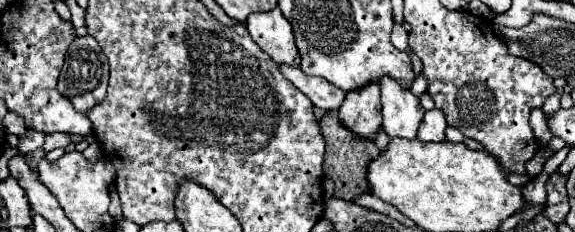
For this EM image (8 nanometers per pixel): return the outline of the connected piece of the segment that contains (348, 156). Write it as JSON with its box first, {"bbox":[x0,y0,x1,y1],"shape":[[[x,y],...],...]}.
{"bbox":[320,111,380,201],"shape":[[[328,111],[320,121],[320,131],[322,137],[326,141],[326,153],[324,153],[324,175],[330,177],[336,185],[334,189],[334,197],[344,199],[344,201],[352,201],[354,197],[362,195],[368,191],[368,183],[366,183],[366,167],[368,163],[380,153],[376,143],[370,139],[362,139],[358,135],[354,135],[348,127],[342,125],[342,121],[338,119],[338,111]]]}

